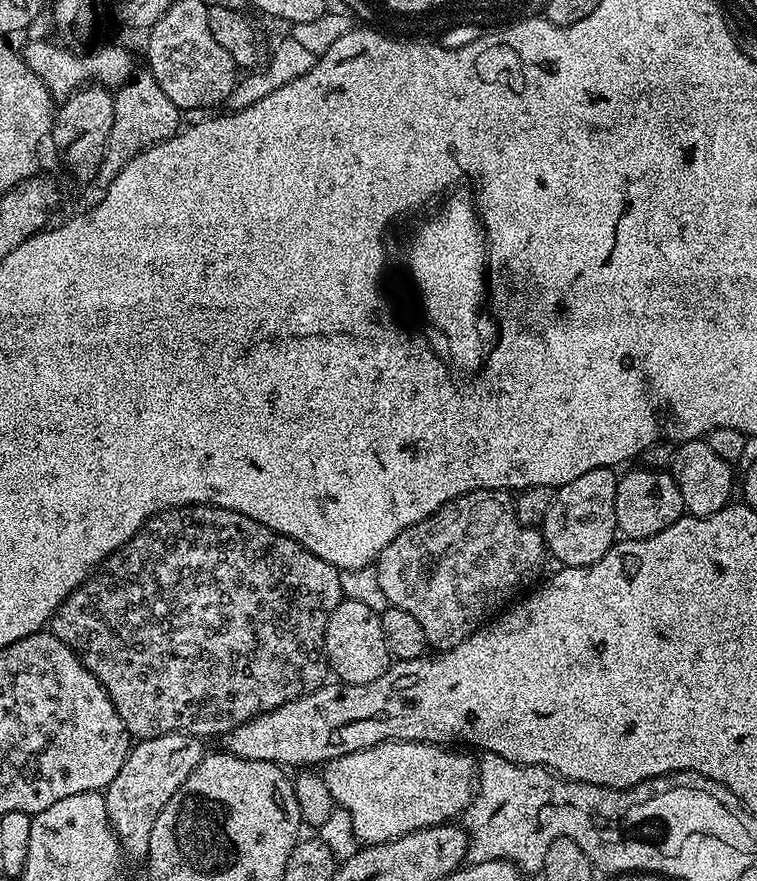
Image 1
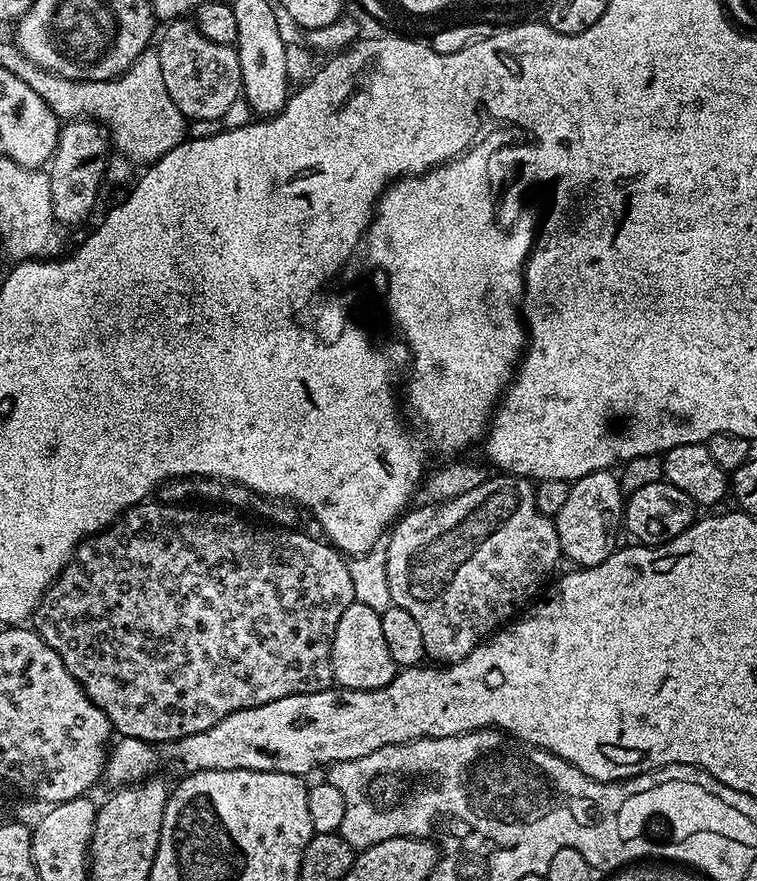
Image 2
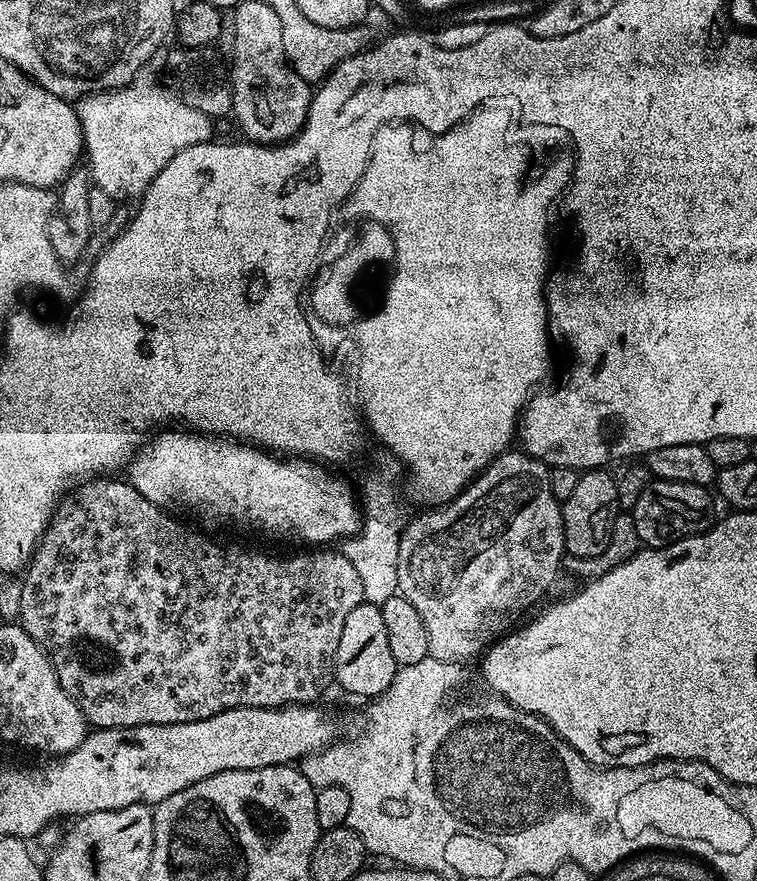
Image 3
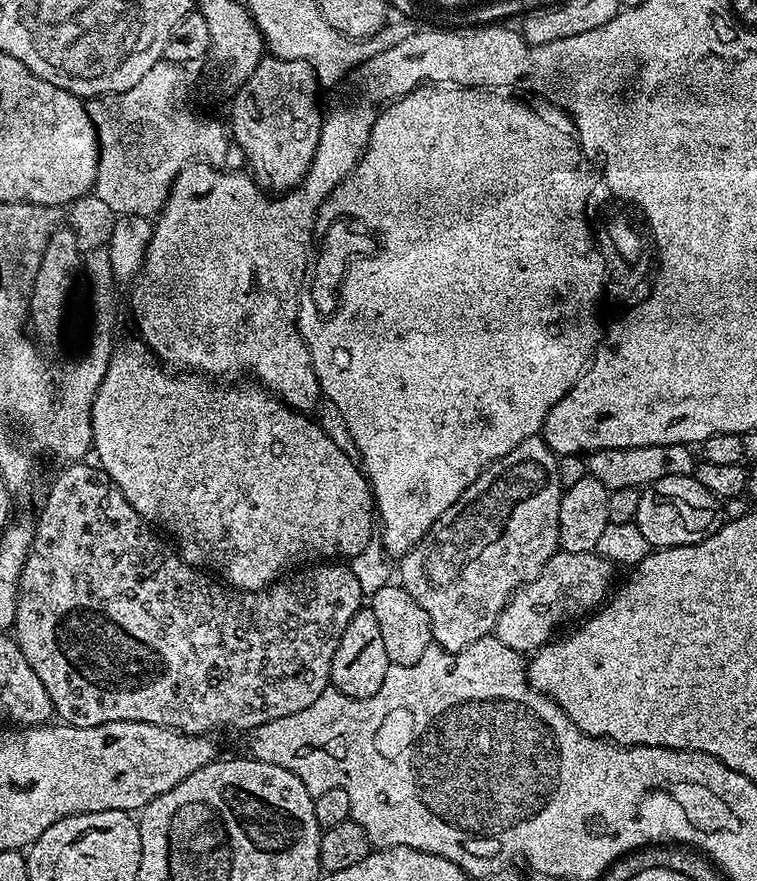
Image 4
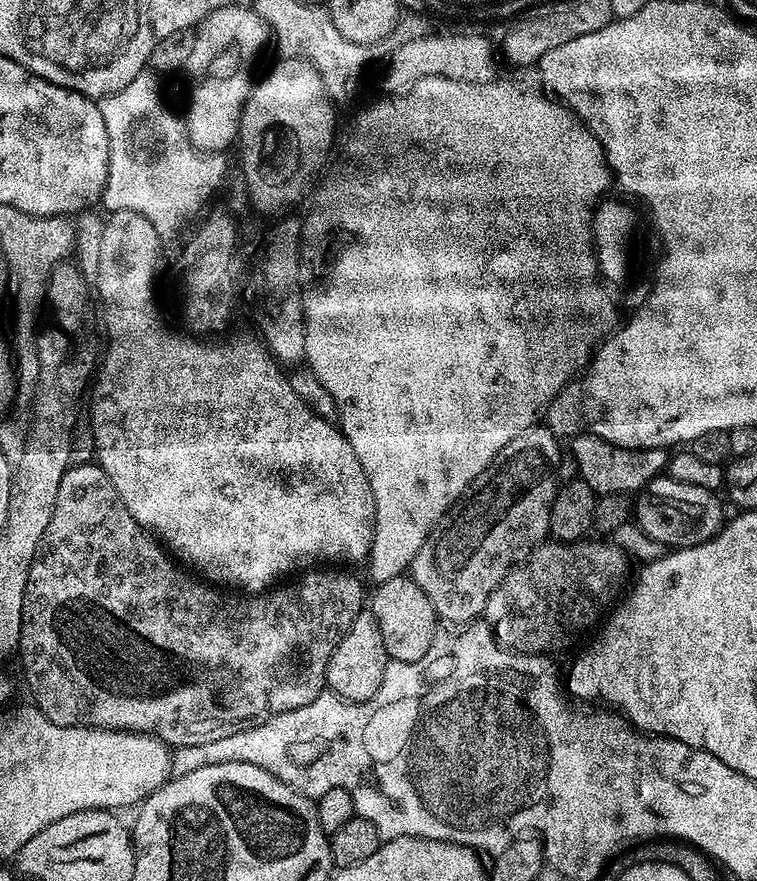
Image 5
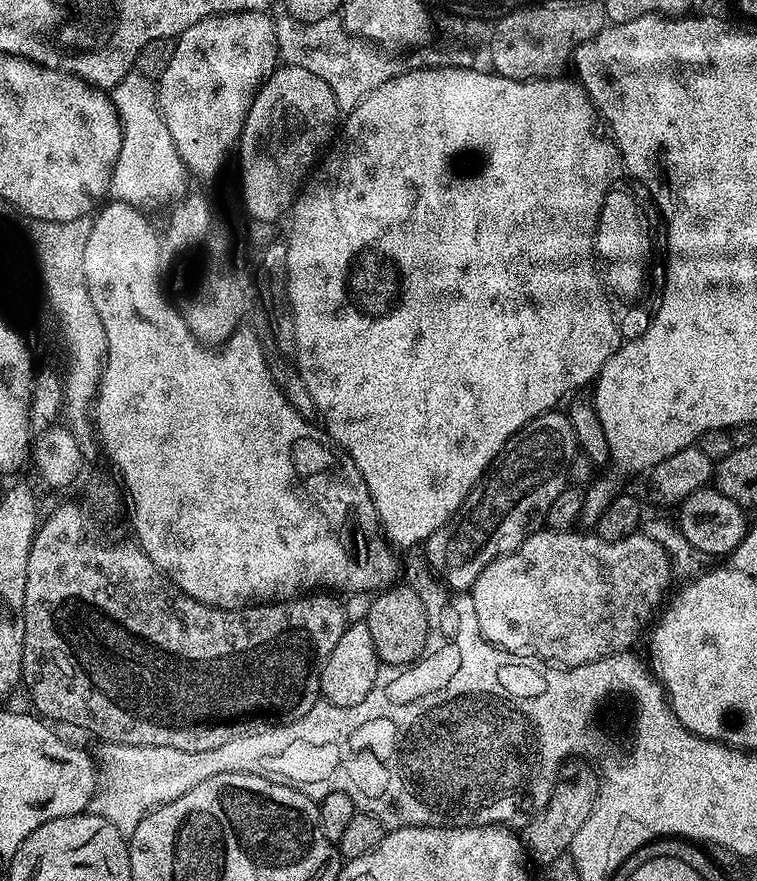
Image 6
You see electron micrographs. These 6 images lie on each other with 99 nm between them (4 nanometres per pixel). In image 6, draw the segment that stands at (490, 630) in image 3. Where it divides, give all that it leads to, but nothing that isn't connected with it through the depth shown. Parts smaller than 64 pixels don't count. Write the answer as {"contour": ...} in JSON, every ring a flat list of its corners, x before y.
{"contour":[[560,410,543,412,514,433,459,510,426,541,426,563,435,579,453,593,463,593,490,562,510,554,530,533,543,529,554,498,569,487,567,467,576,453,572,423]]}

